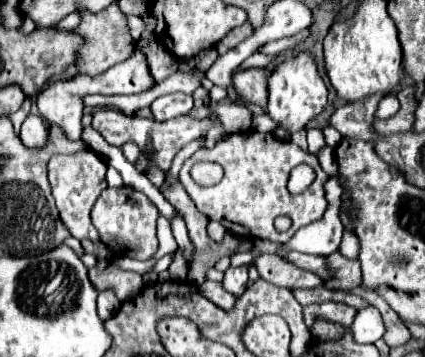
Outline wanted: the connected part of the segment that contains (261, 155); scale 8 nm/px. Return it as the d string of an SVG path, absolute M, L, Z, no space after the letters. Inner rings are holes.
M249 131L249 133L231 133L223 141L215 143L211 149L199 149L195 155L191 155L179 173L181 185L193 199L195 207L207 215L213 221L223 223L229 231L239 233L243 237L257 237L257 239L269 239L277 243L287 243L297 229L315 223L323 219L327 211L327 197L325 197L325 183L329 175L319 167L319 161L315 155L303 151L299 145L293 141L281 141L273 133L259 133L259 131ZM197 161L215 161L225 169L225 177L219 185L213 187L201 187L197 185L189 171ZM307 163L315 169L317 177L315 181L297 197L291 197L287 191L287 181L289 173L295 165ZM279 215L291 217L293 225L289 231L279 233L273 227L273 221Z

